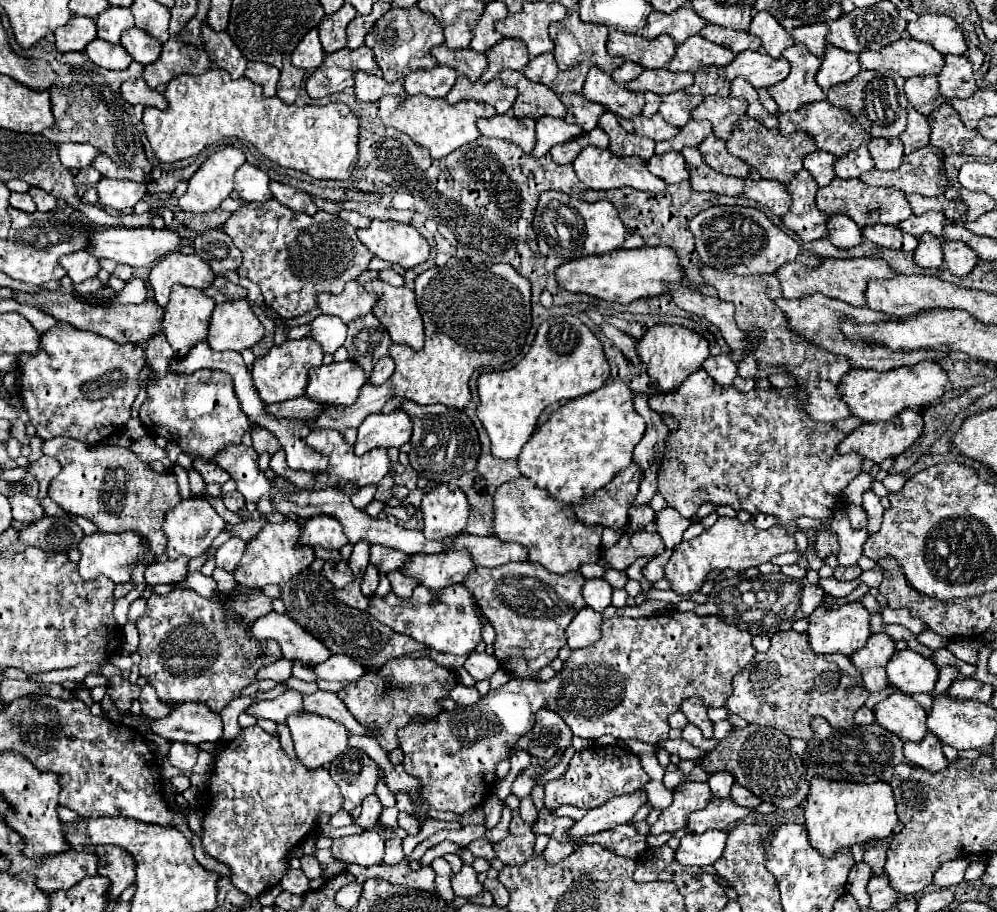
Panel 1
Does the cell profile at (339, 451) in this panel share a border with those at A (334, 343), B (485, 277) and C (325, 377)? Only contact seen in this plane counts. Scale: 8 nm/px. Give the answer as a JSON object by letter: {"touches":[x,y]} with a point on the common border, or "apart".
{"A":"apart","B":{"touches":[327,428]},"C":"apart"}

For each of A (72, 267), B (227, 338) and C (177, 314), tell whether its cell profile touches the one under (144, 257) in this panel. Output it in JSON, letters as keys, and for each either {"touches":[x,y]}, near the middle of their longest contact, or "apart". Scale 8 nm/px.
{"A":{"touches":[93,254]},"B":"apart","C":"apart"}

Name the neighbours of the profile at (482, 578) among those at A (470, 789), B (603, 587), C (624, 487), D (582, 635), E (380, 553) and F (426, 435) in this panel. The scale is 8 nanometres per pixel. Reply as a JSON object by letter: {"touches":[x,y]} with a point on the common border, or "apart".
{"A":{"touches":[524,678]},"B":{"touches":[581,593]},"C":"apart","D":{"touches":[570,623]},"E":"apart","F":"apart"}

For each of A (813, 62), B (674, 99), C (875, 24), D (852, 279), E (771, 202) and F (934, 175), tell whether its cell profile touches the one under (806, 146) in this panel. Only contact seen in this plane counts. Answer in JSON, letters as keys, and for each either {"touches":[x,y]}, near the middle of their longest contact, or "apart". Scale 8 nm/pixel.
{"A":"apart","B":"apart","C":"apart","D":"apart","E":{"touches":[772,179]},"F":"apart"}

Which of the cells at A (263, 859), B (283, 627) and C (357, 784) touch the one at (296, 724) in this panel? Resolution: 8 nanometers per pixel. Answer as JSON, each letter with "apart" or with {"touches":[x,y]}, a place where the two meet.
{"A":{"touches":[310,768]},"B":"apart","C":{"touches":[336,757]}}

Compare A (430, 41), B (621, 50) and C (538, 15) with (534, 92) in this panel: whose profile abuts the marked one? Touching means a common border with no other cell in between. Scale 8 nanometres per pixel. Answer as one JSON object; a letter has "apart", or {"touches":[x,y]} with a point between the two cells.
{"A":"apart","B":"apart","C":"apart"}

